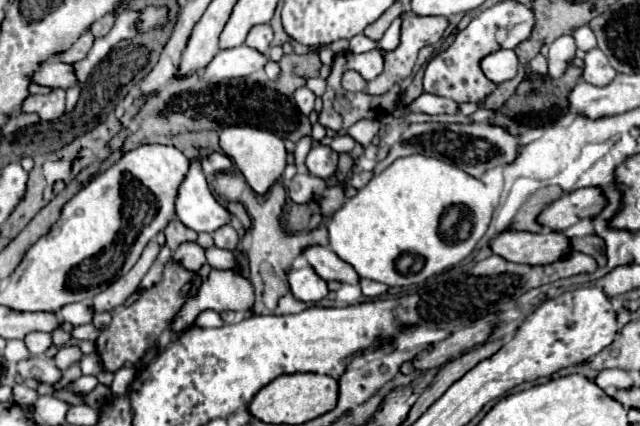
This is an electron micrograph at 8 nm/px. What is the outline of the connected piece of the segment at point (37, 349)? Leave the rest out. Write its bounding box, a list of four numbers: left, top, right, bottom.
[24,332,52,356]

